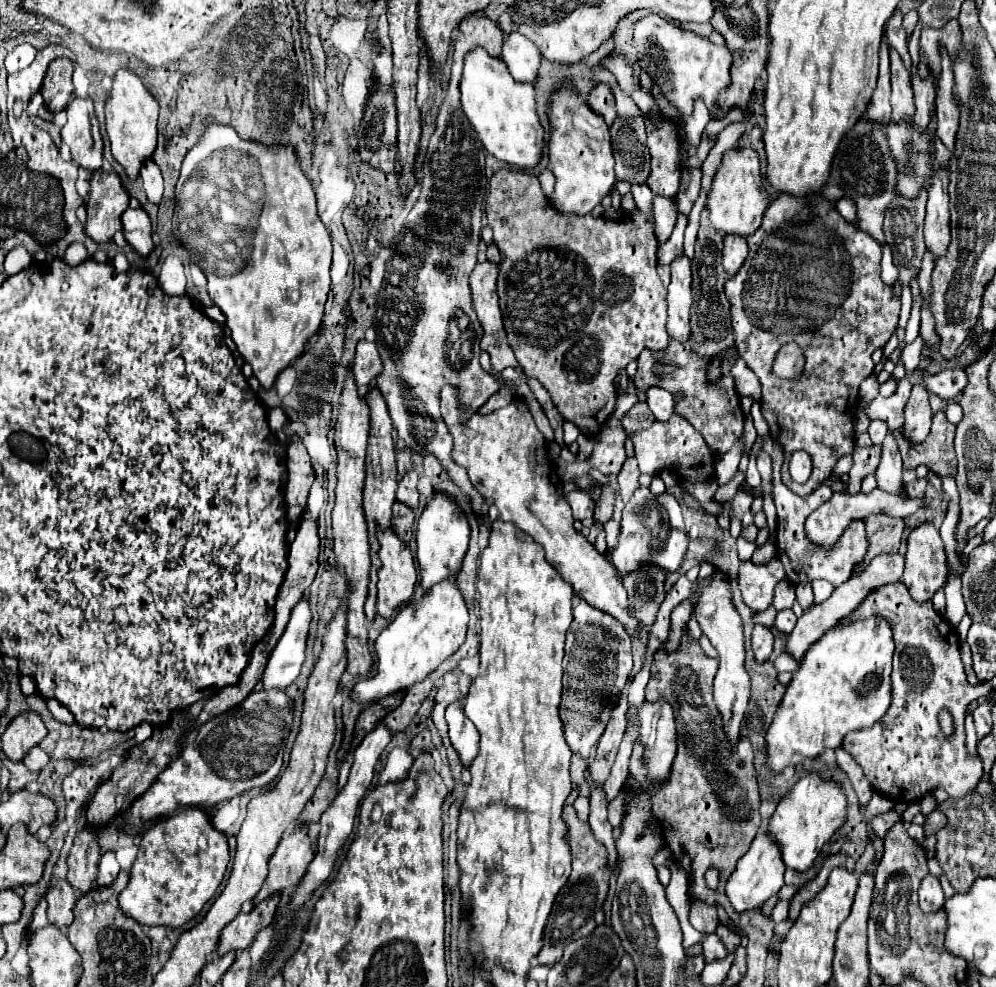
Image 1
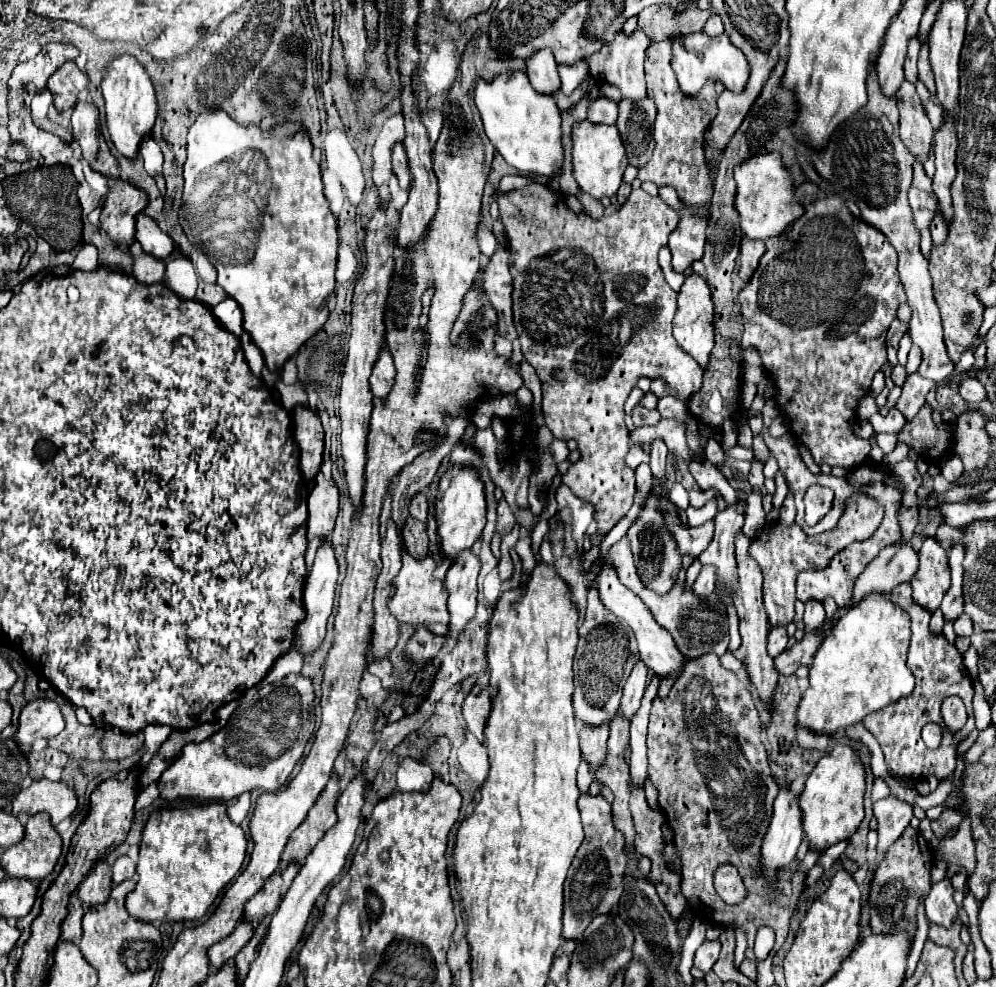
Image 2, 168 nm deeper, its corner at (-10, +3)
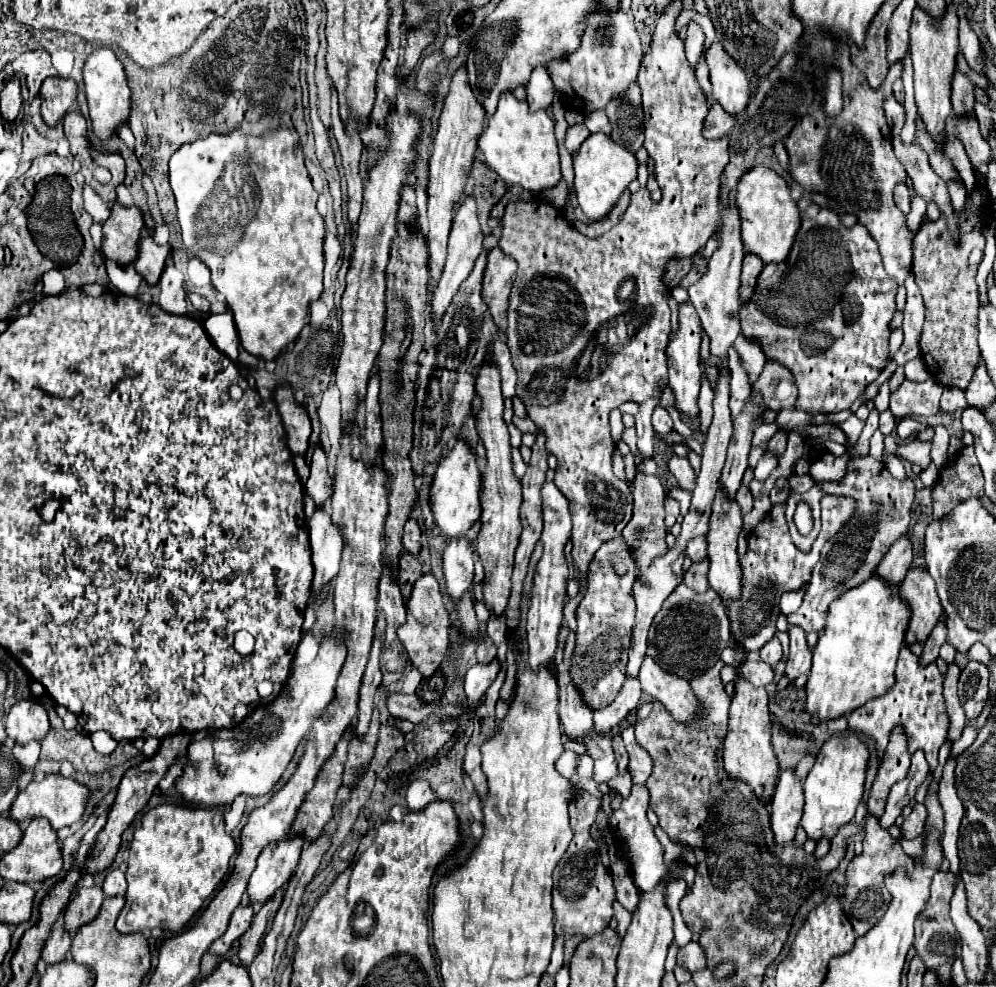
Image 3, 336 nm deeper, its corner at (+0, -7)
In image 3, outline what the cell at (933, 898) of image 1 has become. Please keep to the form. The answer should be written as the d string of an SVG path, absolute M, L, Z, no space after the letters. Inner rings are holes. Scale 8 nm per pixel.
M938 871L932 879L932 895L928 901L926 911L922 911L914 923L916 927L916 937L914 937L914 949L916 949L916 957L924 961L926 971L936 971L940 965L944 963L952 963L954 959L960 957L960 935L950 919L950 899L952 893L958 885L958 877L952 875L950 871Z

